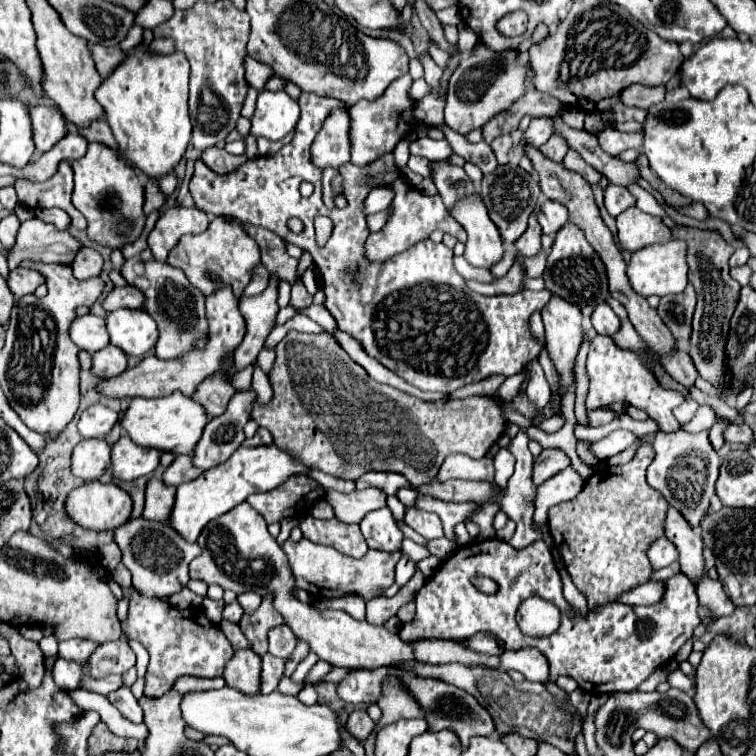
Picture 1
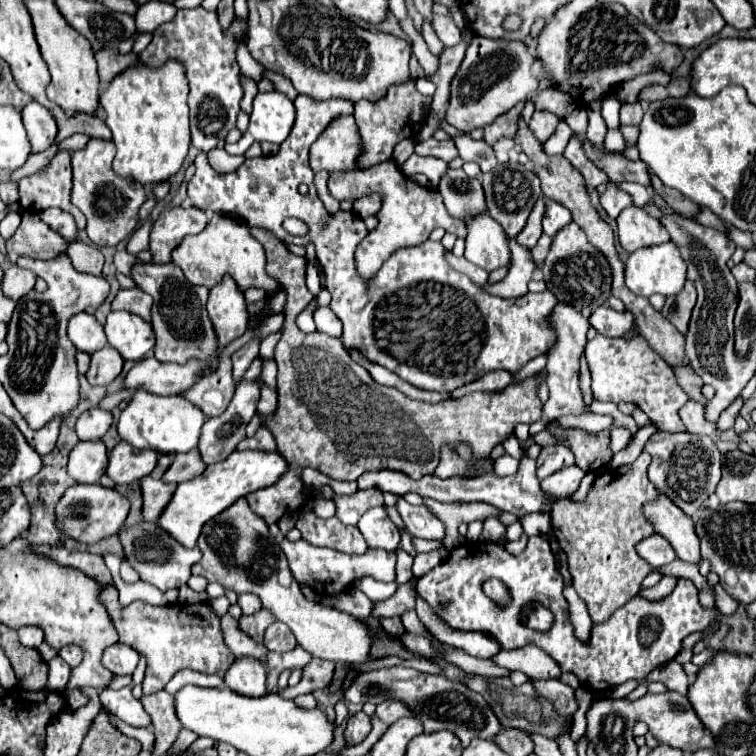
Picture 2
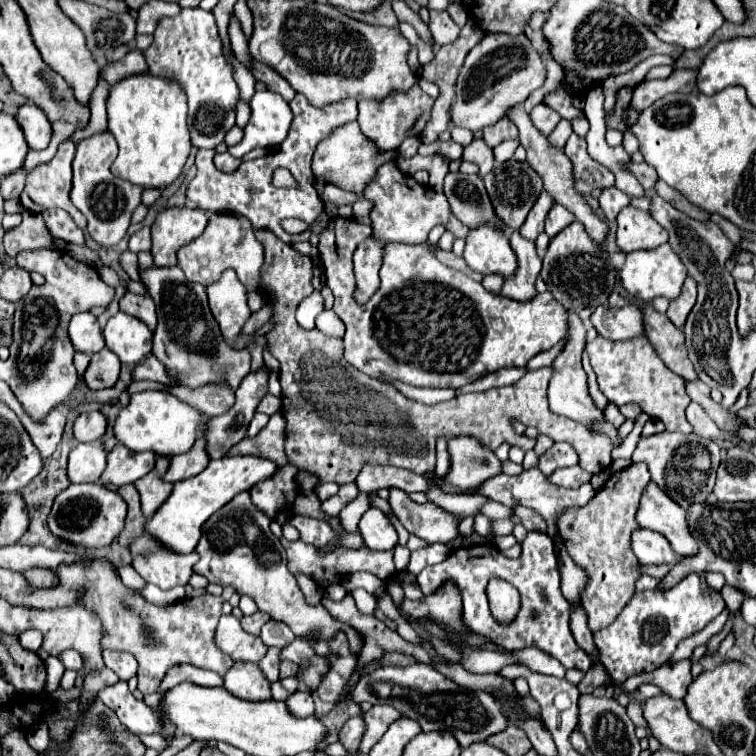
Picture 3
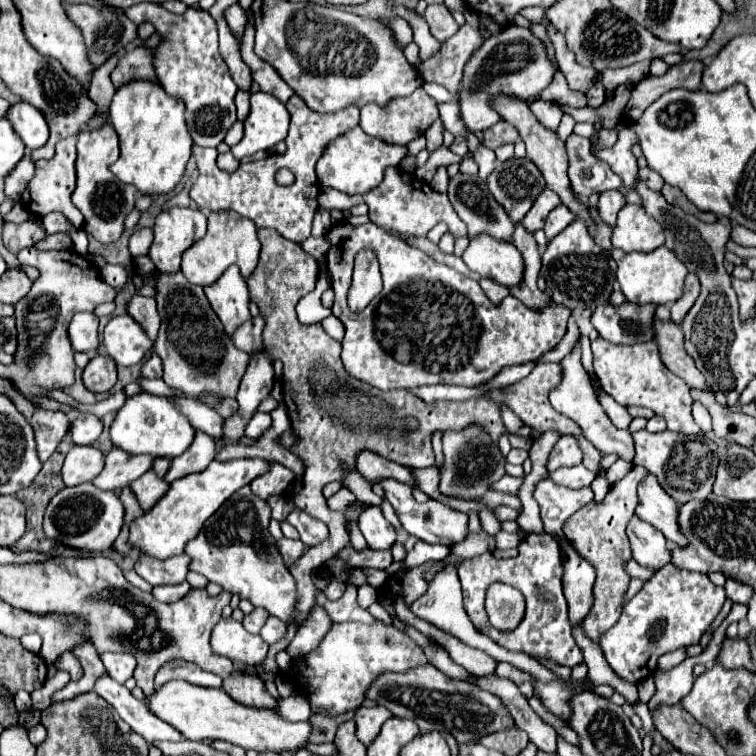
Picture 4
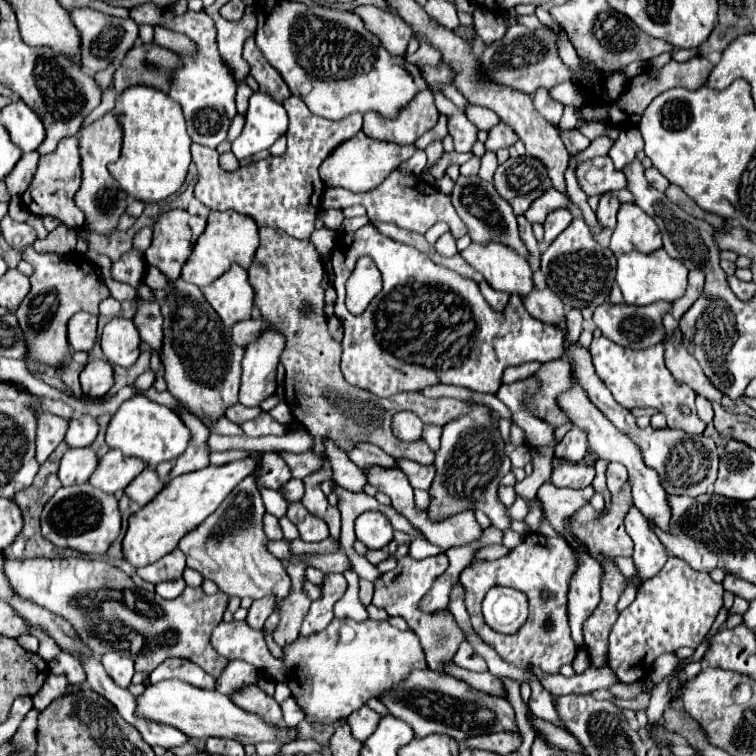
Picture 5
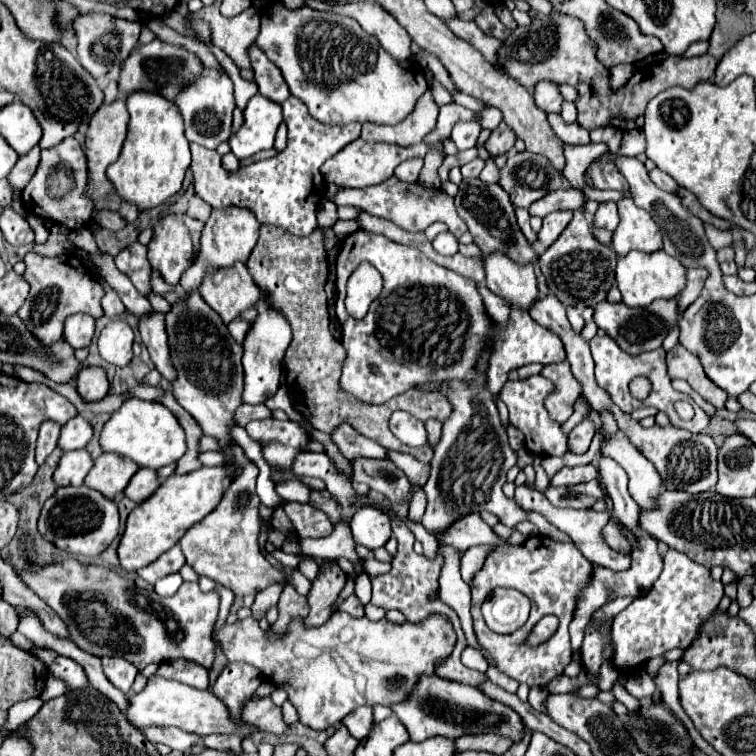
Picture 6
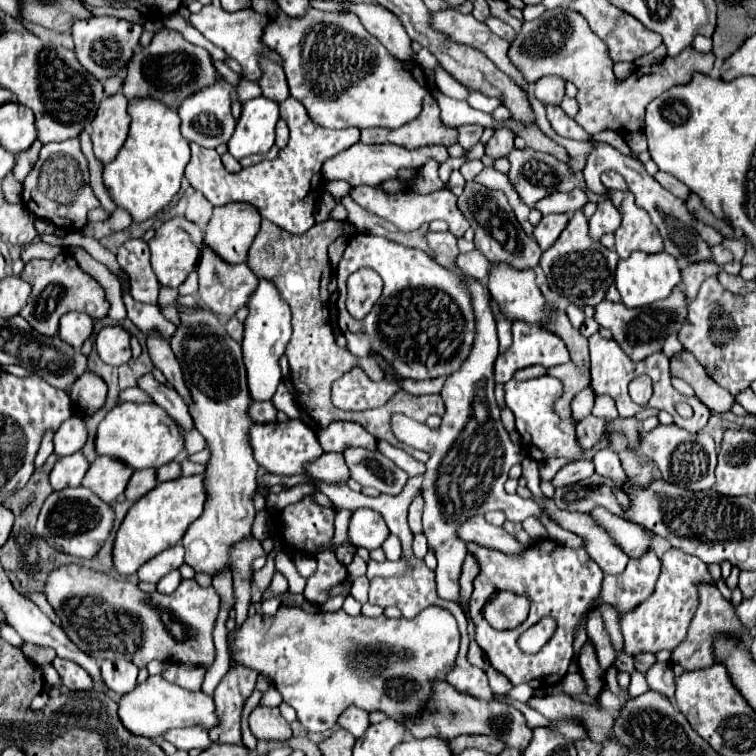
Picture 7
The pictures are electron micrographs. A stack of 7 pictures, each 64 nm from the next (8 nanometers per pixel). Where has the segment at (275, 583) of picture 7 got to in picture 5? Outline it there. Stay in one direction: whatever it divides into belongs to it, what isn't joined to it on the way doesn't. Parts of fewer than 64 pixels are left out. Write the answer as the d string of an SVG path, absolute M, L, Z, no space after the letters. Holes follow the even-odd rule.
M264 596L260 600L254 600L250 610L248 610L248 618L246 622L252 626L252 628L258 628L262 630L264 626L264 620L274 612L274 606L276 606L276 600L272 596Z

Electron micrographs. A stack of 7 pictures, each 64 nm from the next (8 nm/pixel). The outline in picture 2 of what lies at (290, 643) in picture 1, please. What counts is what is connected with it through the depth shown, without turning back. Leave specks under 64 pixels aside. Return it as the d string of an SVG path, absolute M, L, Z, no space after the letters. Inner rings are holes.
M274 622L264 632L264 646L268 646L270 652L286 652L296 646L296 638L286 624Z

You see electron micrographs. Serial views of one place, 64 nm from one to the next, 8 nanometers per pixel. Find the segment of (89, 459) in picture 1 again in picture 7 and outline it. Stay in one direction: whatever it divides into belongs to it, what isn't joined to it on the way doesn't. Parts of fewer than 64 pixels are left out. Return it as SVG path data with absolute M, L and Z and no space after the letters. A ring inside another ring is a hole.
M82 452L58 458L58 462L54 464L50 472L50 484L54 490L62 490L68 486L80 486L86 470L88 470L88 462Z

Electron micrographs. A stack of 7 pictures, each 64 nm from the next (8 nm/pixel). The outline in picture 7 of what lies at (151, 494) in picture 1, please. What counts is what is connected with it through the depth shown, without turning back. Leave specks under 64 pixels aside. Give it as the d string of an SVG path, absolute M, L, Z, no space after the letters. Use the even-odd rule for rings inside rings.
M140 470L140 472L134 472L128 486L126 486L126 498L128 500L138 500L140 496L144 496L146 492L150 492L154 486L158 484L156 480L156 470Z

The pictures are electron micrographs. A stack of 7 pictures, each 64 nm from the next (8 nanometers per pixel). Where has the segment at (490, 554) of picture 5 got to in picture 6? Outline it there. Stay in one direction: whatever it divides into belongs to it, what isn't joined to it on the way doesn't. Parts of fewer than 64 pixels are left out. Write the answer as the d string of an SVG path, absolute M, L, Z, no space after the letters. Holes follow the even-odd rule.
M479 545L473 546L463 552L460 564L460 572L463 580L470 585L472 577L478 572L483 564L486 556L492 550L495 550L496 546Z

